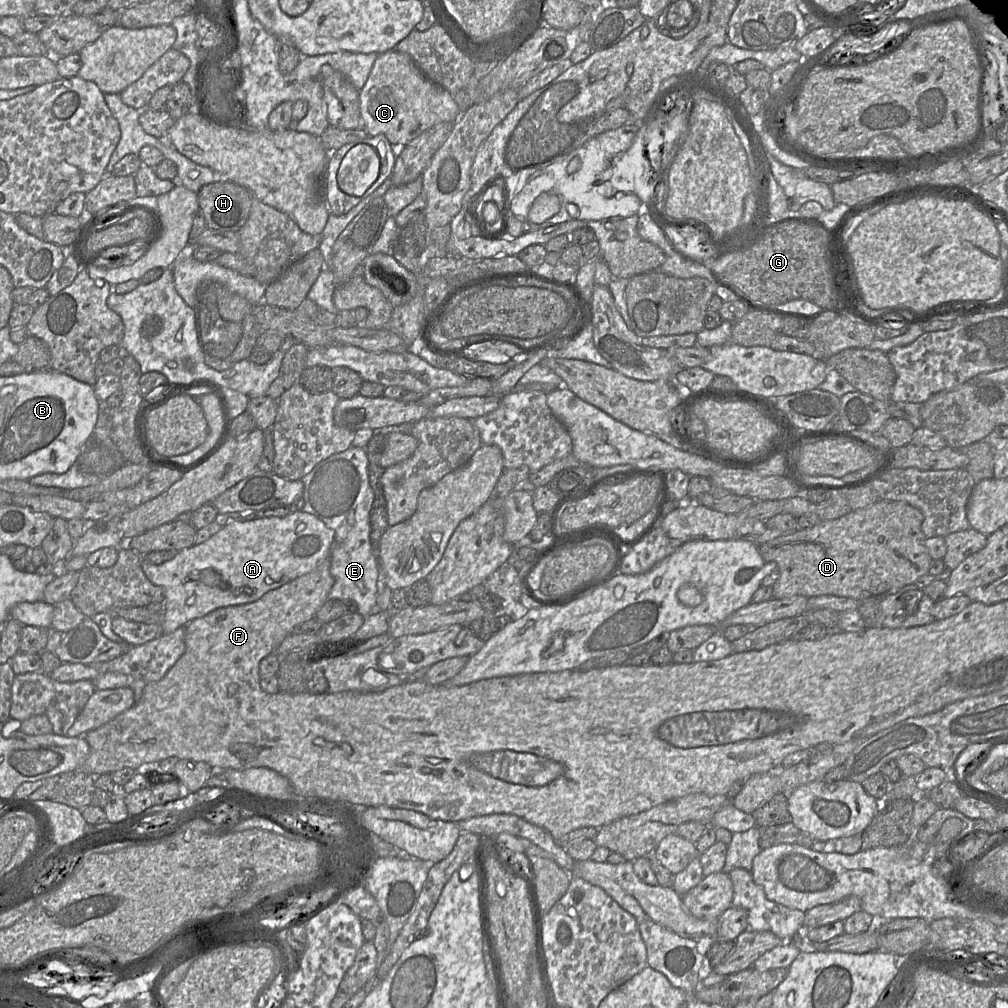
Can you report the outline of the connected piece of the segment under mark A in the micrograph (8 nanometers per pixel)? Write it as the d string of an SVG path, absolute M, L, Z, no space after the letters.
M294 511L284 517L229 522L204 543L182 549L174 558L160 565L143 559L141 566L144 574L164 592L164 612L160 624L162 633L174 632L216 609L257 601L267 592L310 573L320 563L330 559L334 540L335 531L320 519L303 511Z

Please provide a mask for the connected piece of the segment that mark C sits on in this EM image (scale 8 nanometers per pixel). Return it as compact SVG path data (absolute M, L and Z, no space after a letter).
M395 50L378 55L365 85L359 90L359 109L367 134L385 139L390 145L398 148L407 145L425 130L439 123L455 123L461 115L459 106L446 89L431 82L408 54Z

